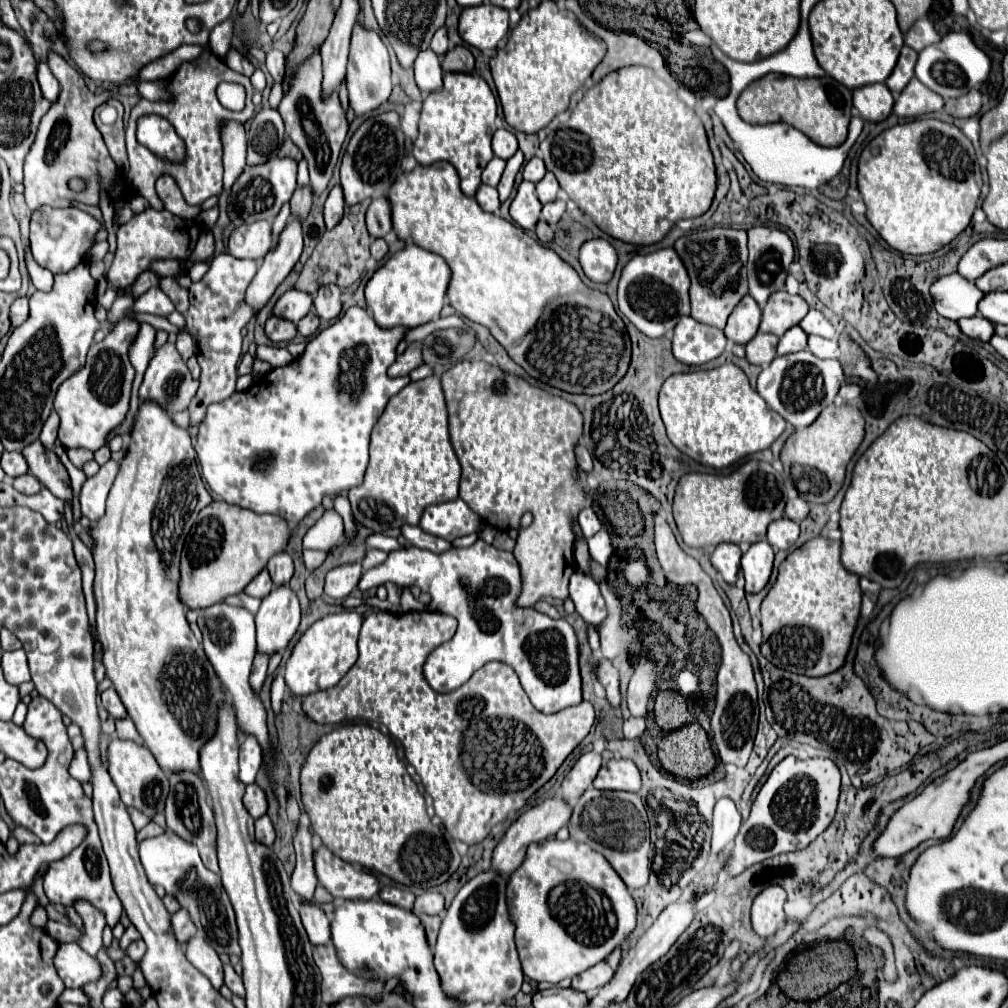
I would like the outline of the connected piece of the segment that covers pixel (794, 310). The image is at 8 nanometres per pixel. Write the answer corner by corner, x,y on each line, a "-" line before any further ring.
776,291
772,293
772,297
764,307
760,331
782,337
790,327
798,325
806,313
808,313
808,303
800,295

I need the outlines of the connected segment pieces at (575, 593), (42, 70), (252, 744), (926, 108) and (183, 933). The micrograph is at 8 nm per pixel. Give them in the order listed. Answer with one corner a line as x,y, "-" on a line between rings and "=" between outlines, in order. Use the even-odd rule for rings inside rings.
574,573
570,577
570,597
576,605
576,613
592,623
592,625
600,625
600,621
606,617
606,605
602,599
602,593
598,589
598,583
584,575
584,573
=
38,63
38,83
42,87
44,97
54,103
56,97
58,97
58,93
60,93
60,85
58,85
56,77
52,75
52,71
48,69
46,63
=
246,737
240,745
240,781
244,785
254,783
256,773
262,765
262,747
256,737
=
912,77
910,83
898,95
894,103
894,113
898,117
918,117
932,111
940,111
942,105
944,99
938,93
924,87
916,77
=
180,909
178,913
172,915
172,927
174,927
176,939
180,943
186,943
196,933
196,925
194,925
192,919
188,919
188,911
186,909

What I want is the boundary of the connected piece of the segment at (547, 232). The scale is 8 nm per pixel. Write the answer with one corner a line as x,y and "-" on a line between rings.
538,221
538,225
536,225
536,235
538,235
538,239
540,239
542,243
554,241
554,231
552,231
552,227
550,227
546,221

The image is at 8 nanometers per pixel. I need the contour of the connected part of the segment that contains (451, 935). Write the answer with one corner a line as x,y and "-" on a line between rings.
494,871
476,875
458,891
442,919
434,967
444,993
462,1005
472,1001
492,1003
494,997
506,1003
512,1001
522,987
524,975
514,945
514,925
506,909
506,883
508,877

